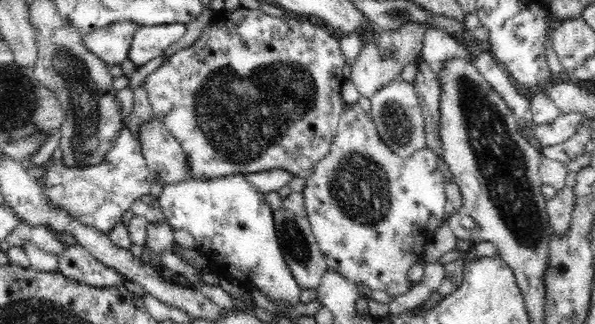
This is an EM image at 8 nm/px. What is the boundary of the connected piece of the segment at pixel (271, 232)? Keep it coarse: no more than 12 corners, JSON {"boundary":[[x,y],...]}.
{"boundary":[[245,175],[163,185],[209,264],[291,306],[301,287]]}

